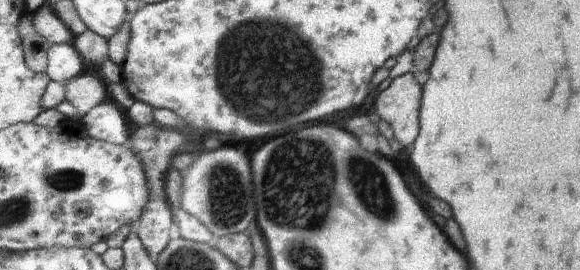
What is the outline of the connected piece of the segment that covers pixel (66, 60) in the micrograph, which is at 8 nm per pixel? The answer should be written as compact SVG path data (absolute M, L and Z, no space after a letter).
M72 43L51 44L48 48L46 73L51 80L63 84L82 73L82 58Z

